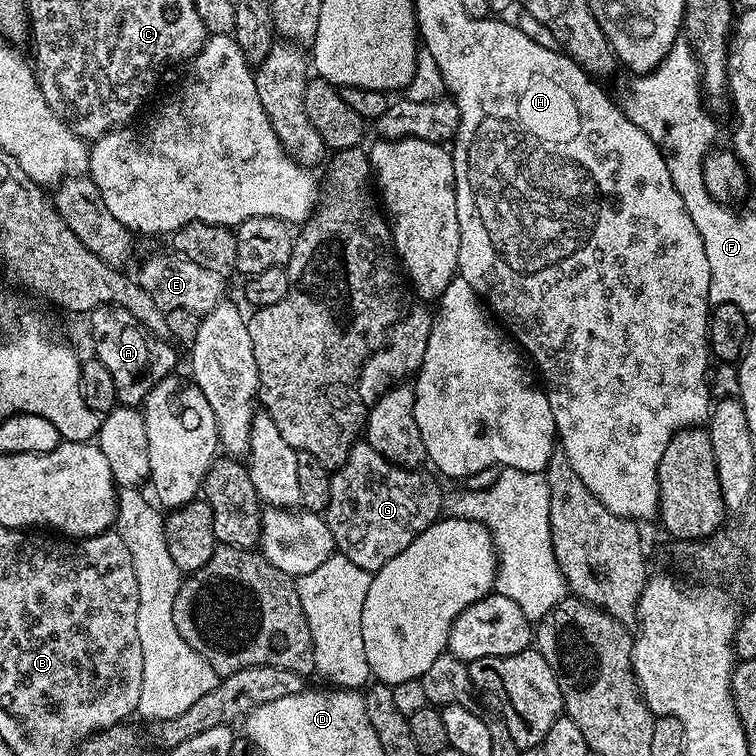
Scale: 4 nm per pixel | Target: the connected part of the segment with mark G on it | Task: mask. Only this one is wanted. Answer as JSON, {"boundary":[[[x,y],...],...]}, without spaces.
{"boundary":[[[356,443],[344,465],[331,473],[330,502],[322,513],[339,555],[375,574],[394,554],[402,554],[418,534],[441,519],[441,481],[431,471],[424,471],[399,468],[382,458],[374,446]]]}

